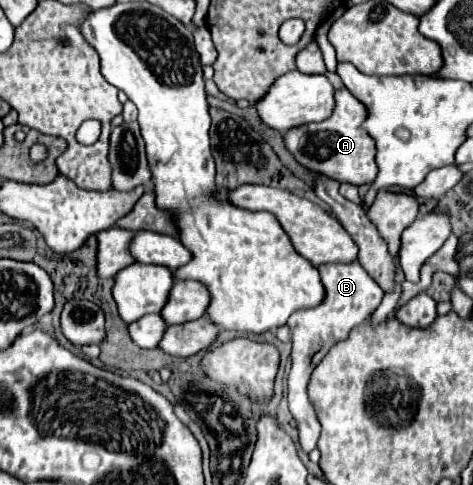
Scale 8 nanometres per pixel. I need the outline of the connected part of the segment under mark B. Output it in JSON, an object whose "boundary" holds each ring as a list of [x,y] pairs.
{"boundary":[[[358,261],[318,265],[318,271],[320,271],[322,285],[326,289],[322,303],[318,307],[296,311],[294,315],[290,315],[290,321],[288,321],[290,335],[292,335],[292,371],[288,377],[288,403],[290,403],[290,413],[298,423],[300,447],[306,453],[310,453],[316,447],[316,441],[320,435],[320,421],[318,421],[318,415],[316,415],[314,407],[310,405],[310,399],[306,393],[310,375],[312,375],[314,367],[330,351],[330,347],[336,341],[344,339],[350,333],[352,325],[362,323],[366,319],[366,315],[370,311],[374,311],[384,297],[384,291],[366,273],[366,269],[362,269],[362,265]]]}

